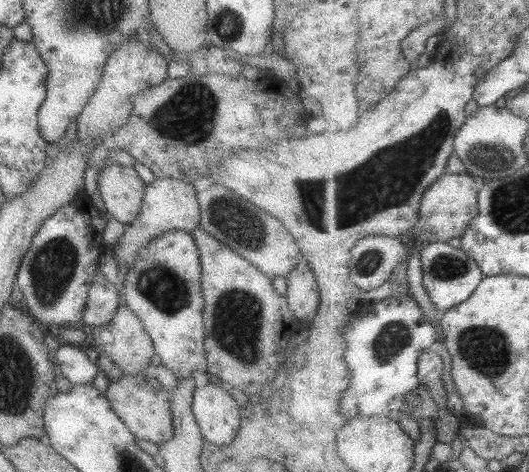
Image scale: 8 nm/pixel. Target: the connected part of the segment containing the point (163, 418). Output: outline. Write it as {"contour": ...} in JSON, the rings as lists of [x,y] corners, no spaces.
{"contour":[[[121,376],[116,382],[109,382],[105,398],[110,403],[111,410],[136,439],[157,445],[169,441],[173,433],[166,393],[161,388],[152,388],[146,382],[146,377],[140,377],[133,383],[132,376],[128,380],[126,376]]]}

